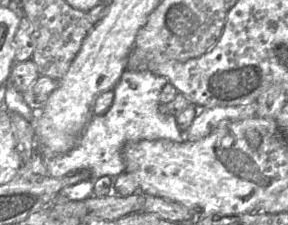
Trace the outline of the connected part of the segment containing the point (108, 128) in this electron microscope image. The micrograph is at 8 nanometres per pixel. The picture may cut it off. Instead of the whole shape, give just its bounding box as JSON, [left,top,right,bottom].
[37,69,184,182]

